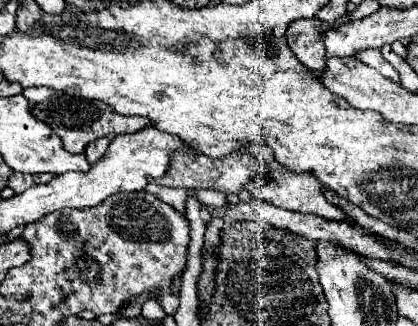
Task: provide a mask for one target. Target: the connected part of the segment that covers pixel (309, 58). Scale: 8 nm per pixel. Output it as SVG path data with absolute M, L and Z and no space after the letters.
M317 16L293 20L287 28L287 42L301 64L305 64L317 76L319 72L323 72L325 44L323 44L321 20Z

